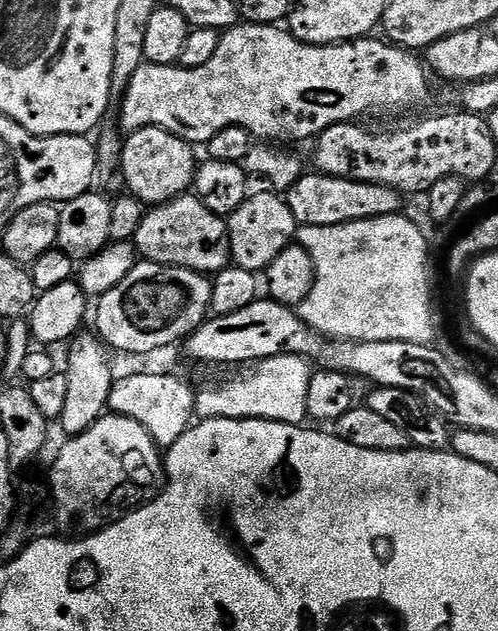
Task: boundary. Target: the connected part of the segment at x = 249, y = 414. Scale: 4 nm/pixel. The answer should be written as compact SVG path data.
M266 358L253 367L251 374L222 382L219 386L206 386L194 396L194 413L199 419L208 418L263 418L269 422L286 422L297 426L307 421L306 397L311 371L290 370L289 361Z

